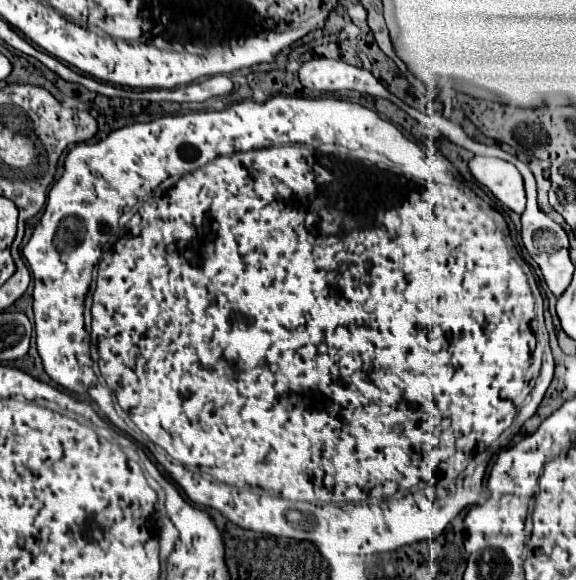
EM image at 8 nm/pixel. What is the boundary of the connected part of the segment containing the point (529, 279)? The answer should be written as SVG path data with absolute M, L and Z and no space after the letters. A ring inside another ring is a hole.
M275 95L275 97L271 97L271 99L267 99L267 101L265 101L265 103L257 103L257 101L253 101L253 99L245 99L245 101L241 101L241 103L233 103L233 105L231 105L231 107L229 107L229 109L223 109L223 111L199 111L199 113L185 113L185 115L167 115L167 117L159 117L159 119L155 119L155 121L149 121L149 123L135 123L135 125L127 125L127 127L123 127L123 129L117 129L117 131L113 131L113 133L109 133L109 135L107 135L107 137L105 137L105 139L103 139L103 141L97 141L97 143L79 143L79 145L75 145L75 147L73 147L73 149L71 149L71 151L69 151L69 153L67 153L67 157L65 157L65 163L63 163L63 175L61 175L61 177L59 177L59 179L57 179L57 181L55 181L55 183L53 183L53 187L51 187L51 191L49 191L49 195L47 195L47 205L45 205L45 213L43 213L43 217L41 217L41 221L39 221L39 225L37 225L37 227L35 227L35 231L33 231L33 235L31 235L31 239L29 239L29 243L27 243L27 245L25 245L25 247L23 247L23 255L25 255L25 259L27 259L27 261L29 261L29 265L31 265L31 273L33 273L33 285L35 285L35 289L33 289L33 315L34 315L34 324L35 324L35 332L36 332L36 347L37 347L37 351L39 351L39 355L41 355L41 359L43 359L43 367L45 367L45 371L47 371L47 375L49 375L49 377L51 377L51 379L53 379L53 381L55 381L55 383L59 383L59 385L61 385L61 387L65 387L65 390L67 390L67 391L70 391L70 392L75 392L75 393L79 393L79 395L86 395L86 396L87 396L87 397L88 397L88 398L90 398L90 399L91 399L91 400L92 400L92 401L93 401L93 402L94 402L94 403L96 403L96 405L97 405L97 407L98 407L98 408L99 408L99 410L100 410L100 411L101 411L101 413L102 413L102 414L103 414L103 415L104 415L104 416L105 416L105 417L107 417L107 419L108 419L108 421L109 421L109 422L110 422L110 423L111 423L111 424L112 424L112 425L114 425L114 426L115 426L115 427L116 427L116 428L118 428L118 429L120 429L120 430L121 430L121 432L122 432L122 433L125 433L125 434L126 434L126 435L129 435L129 436L130 436L130 437L131 437L131 438L132 438L132 439L133 439L133 440L135 440L135 439L136 439L136 441L137 441L137 442L138 442L138 443L139 443L139 444L140 444L140 445L142 445L142 446L143 446L143 443L144 443L144 446L145 446L145 447L146 447L146 448L147 448L147 449L148 449L148 450L149 450L149 452L150 452L150 453L152 453L152 455L153 455L153 457L154 457L154 459L155 459L155 460L156 460L156 461L157 461L157 463L158 463L158 465L160 465L160 466L161 466L161 467L162 467L162 468L163 468L163 469L164 469L164 471L167 471L167 473L169 473L169 475L171 475L171 477L173 477L173 479L175 479L175 481L177 481L177 483L179 483L179 485L181 485L181 487L183 487L183 491L185 491L185 495L187 495L187 497L189 497L189 499L191 499L191 501L193 501L193 503L197 503L197 505L203 505L203 507L213 507L213 509L217 509L217 511L221 511L221 513L223 513L223 515L225 515L225 517L227 517L227 519L231 519L231 521L233 521L233 523L239 523L239 527L247 527L247 529L253 529L253 531L259 531L259 533L269 533L269 535L275 535L275 537L293 537L293 539L309 539L309 541L311 541L311 539L313 539L313 537L317 537L317 539L313 539L313 541L319 541L319 543L323 543L323 545L329 545L329 547L333 547L333 549L337 549L337 551L341 551L341 553L351 553L351 555L367 555L367 553L383 553L383 551L395 551L395 549L399 549L399 547L403 547L403 545L409 545L409 543L415 543L415 541L423 541L423 539L435 539L435 537L439 537L439 535L441 535L441 531L443 531L443 529L445 529L445 527L447 527L447 525L449 525L449 523L451 523L451 521L453 521L453 519L455 519L455 517L457 517L457 513L459 513L459 511L461 511L461 509L465 509L465 507L471 507L471 505L477 505L477 503L481 503L481 501L485 501L485 495L487 495L487 491L485 491L485 489L483 489L483 477L485 477L485 465L477 465L477 467L475 467L475 469L473 469L473 471L471 471L471 473L465 473L465 471L467 471L467 467L469 467L469 465L471 465L471 463L473 463L473 459L475 459L475 455L477 455L477 453L481 453L481 451L487 451L487 449L489 449L489 445L491 445L491 443L493 443L493 441L495 441L495 439L497 439L497 437L499 437L499 435L501 435L501 433L503 433L503 431L505 431L505 429L507 429L507 427L509 427L509 425L511 425L511 423L513 423L513 419L515 419L515 421L514 421L514 424L513 424L513 426L512 426L512 429L511 429L511 432L510 432L510 431L509 431L509 434L507 434L507 435L514 435L514 434L516 434L516 433L518 433L518 432L519 432L519 431L520 431L520 429L521 429L521 427L522 427L522 426L523 426L523 424L524 424L524 423L525 423L525 422L526 422L526 421L527 421L527 420L528 420L528 419L529 419L529 418L531 418L531 417L532 417L532 416L533 416L533 415L534 415L534 414L535 414L535 413L536 413L536 411L537 411L537 409L538 409L538 407L539 407L539 405L540 405L540 403L541 403L541 399L543 399L543 398L544 398L544 396L545 396L545 394L546 394L546 391L547 391L547 389L548 389L548 387L549 387L549 385L550 385L550 383L551 383L551 381L552 381L552 379L553 379L553 377L554 377L554 368L555 368L555 362L554 362L554 358L553 358L553 356L552 356L552 354L551 354L551 353L546 353L546 352L549 352L549 351L543 351L543 352L544 352L544 353L543 353L543 357L542 357L542 361L541 361L541 359L537 359L537 355L535 355L535 351L537 351L537 337L535 337L535 328L533 328L533 323L535 323L535 319L537 319L537 313L541 313L541 320L544 320L544 315L543 315L543 312L544 312L544 310L543 310L543 297L542 297L542 296L541 296L541 294L540 294L540 291L539 291L539 289L538 289L538 283L537 283L537 279L536 279L536 276L535 276L535 274L534 274L534 272L533 272L533 270L532 270L532 268L531 268L531 266L530 266L530 265L529 265L529 264L527 264L527 263L526 263L526 262L525 262L525 261L524 261L524 260L523 260L523 259L522 259L522 257L521 257L521 256L520 256L520 254L519 254L519 251L518 251L518 250L517 250L517 247L516 247L516 245L515 245L515 243L514 243L514 242L513 242L513 241L512 241L512 238L511 238L511 236L510 236L510 233L509 233L509 229L508 229L508 225L507 225L507 224L506 224L506 221L505 221L505 219L503 219L503 221L499 221L499 225L501 225L501 229L503 229L503 235L501 235L501 231L499 231L499 229L497 229L497 225L495 225L495 221L493 221L493 219L491 219L491 217L489 217L489 213L485 213L485 209L483 209L483 205L481 205L481 201L479 201L479 199L475 199L475 197L473 197L473 195L471 195L471 193L469 193L469 195L465 195L465 191L463 191L463 189L461 189L461 187L455 187L455 185L443 185L443 183L435 183L435 179L439 179L439 175L447 175L447 173L451 173L451 172L450 172L450 171L449 171L449 170L445 170L445 169L444 169L444 163L445 163L445 162L444 162L444 161L443 161L443 158L445 158L445 157L444 157L444 156L443 156L443 155L442 155L442 154L441 154L441 152L440 152L440 151L439 151L439 149L437 149L437 146L436 146L436 143L435 143L435 142L436 142L436 141L428 141L428 151L427 151L427 152L426 152L426 151L425 151L425 150L424 150L424 149L423 149L423 148L421 148L421 147L420 147L420 145L419 145L419 144L418 144L418 143L417 143L417 142L416 142L416 141L414 141L414 140L410 140L410 139L409 139L409 138L408 138L408 137L406 137L406 136L404 136L404 135L403 135L403 134L402 134L402 133L401 133L401 131L400 131L400 129L398 129L398 128L397 128L397 127L395 127L395 125L393 125L393 123L392 123L392 122L390 122L390 121L389 121L389 120L386 120L386 119L383 119L383 118L381 118L381 117L380 117L380 116L379 116L379 115L378 115L378 113L375 113L375 110L374 110L374 109L372 109L372 108L367 108L367 107L366 107L366 106L364 106L364 105L361 105L361 104L359 104L359 103L355 103L355 102L351 102L351 101L347 101L347 100L344 100L344 99L335 99L335 97L333 97L333 96L331 96L331 97L327 97L327 98L307 98L307 97L285 97L285 95ZM97 263L99 263L99 275L97 275L97 280L96 280L96 282L97 282L97 283L96 283L96 288L95 288L95 290L94 290L94 292L93 292L93 304L92 304L92 308L91 308L91 315L92 315L92 325L91 325L91 333L87 333L87 331L85 331L85 323L83 323L83 303L85 303L85 297L87 297L87 291L89 291L89 285L91 285L91 279L93 279L93 267L95 267L95 265L97 265ZM92 344L95 344L95 345L97 345L97 351L98 351L98 353L99 353L99 360L98 360L98 362L97 362L97 365L98 365L98 369L99 369L99 373L98 373L98 374L99 374L99 375L97 375L97 374L96 374L96 372L95 372L95 371L94 371L94 370L93 370L93 359L91 359L91 353L89 353L89 349L91 349L91 345L92 345Z

